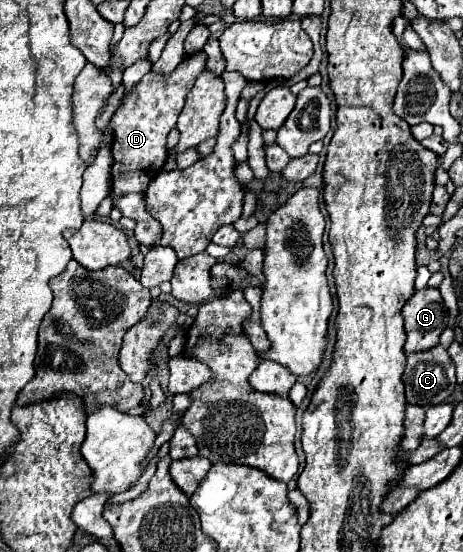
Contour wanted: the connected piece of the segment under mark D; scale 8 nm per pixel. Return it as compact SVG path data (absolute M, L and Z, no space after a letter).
M196 52L184 56L180 66L172 74L156 74L148 72L142 80L134 86L134 90L126 96L120 110L112 116L110 124L114 128L114 142L112 142L112 190L110 198L116 206L116 198L128 192L146 192L150 180L162 170L168 160L166 150L166 136L176 126L178 114L184 108L184 100L194 84L194 80L206 68L206 52Z

